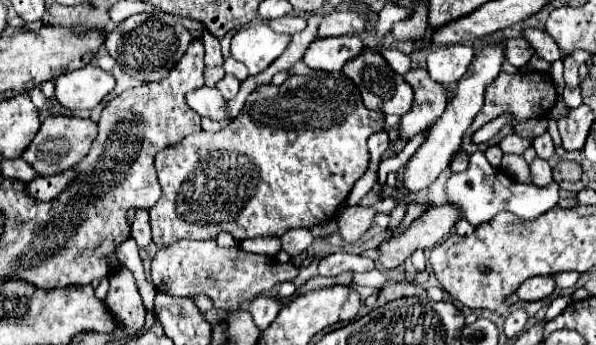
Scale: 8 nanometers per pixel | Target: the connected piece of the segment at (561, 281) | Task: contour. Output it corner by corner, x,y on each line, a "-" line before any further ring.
575,271
559,273
555,276
556,286
562,289
572,287
578,281
579,276
580,273

